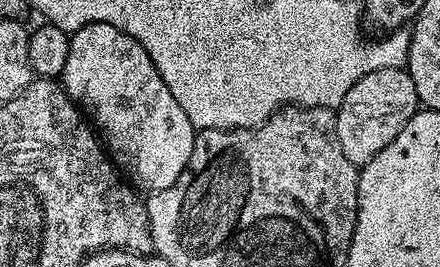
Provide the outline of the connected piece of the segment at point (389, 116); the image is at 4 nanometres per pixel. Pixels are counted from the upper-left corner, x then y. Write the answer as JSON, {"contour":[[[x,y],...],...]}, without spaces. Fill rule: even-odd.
{"contour":[[[389,67],[368,73],[356,81],[352,89],[348,89],[344,101],[336,109],[336,137],[340,137],[340,149],[344,149],[344,157],[348,157],[348,161],[360,169],[372,161],[380,149],[396,141],[396,133],[408,125],[419,109],[416,85],[409,70]]]}

